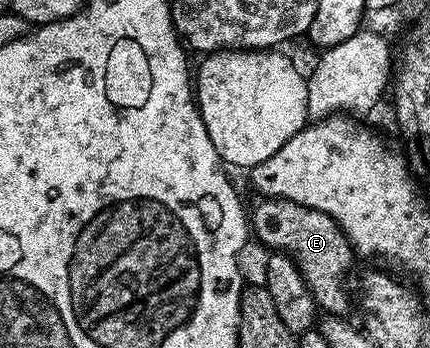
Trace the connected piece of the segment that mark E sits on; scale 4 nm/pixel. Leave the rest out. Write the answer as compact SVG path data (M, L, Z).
M262 197L260 201L251 210L251 230L257 233L254 234L256 241L270 251L288 254L297 263L307 288L326 315L348 315L351 290L345 287L345 281L349 278L355 251L343 227L329 213L324 214L286 198Z

